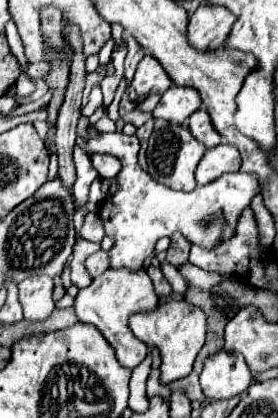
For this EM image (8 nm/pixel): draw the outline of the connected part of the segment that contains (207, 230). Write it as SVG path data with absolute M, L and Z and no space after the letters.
M119 132L106 133L101 137L87 140L83 136L77 138L77 146L86 153L105 153L113 154L121 160L123 168L121 172L131 172L131 174L117 174L117 190L115 194L107 196L99 208L99 216L103 220L105 226L105 234L113 238L113 248L109 250L109 264L113 270L129 270L129 272L137 272L141 268L145 268L145 260L151 258L155 244L159 238L163 236L173 236L175 232L183 234L191 244L201 246L205 250L213 250L219 244L227 242L231 236L235 236L237 232L237 224L239 218L243 214L243 210L251 204L251 200L261 192L261 186L257 182L257 176L253 174L245 174L245 172L231 172L221 176L219 180L213 180L207 186L197 186L193 192L177 192L171 188L165 188L161 184L157 184L139 164L137 164L137 156L139 156L139 138L137 136L127 136L127 134L119 134Z

